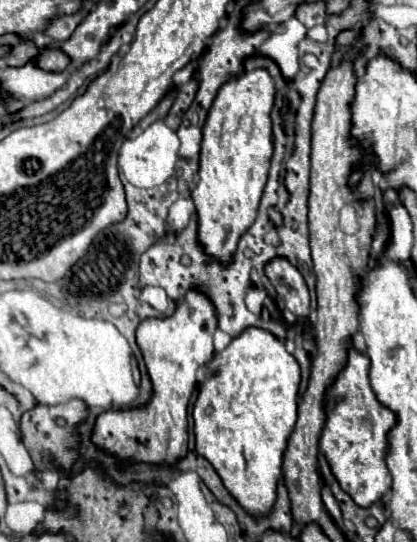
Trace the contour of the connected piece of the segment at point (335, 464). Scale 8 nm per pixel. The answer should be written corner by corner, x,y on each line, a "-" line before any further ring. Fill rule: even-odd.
350,349
344,371
326,393
326,425
320,437
320,449
324,451
334,477
360,507
370,507
390,489
392,477
384,457
388,449
386,435
396,423
394,413
378,403
368,373
370,359
356,349

